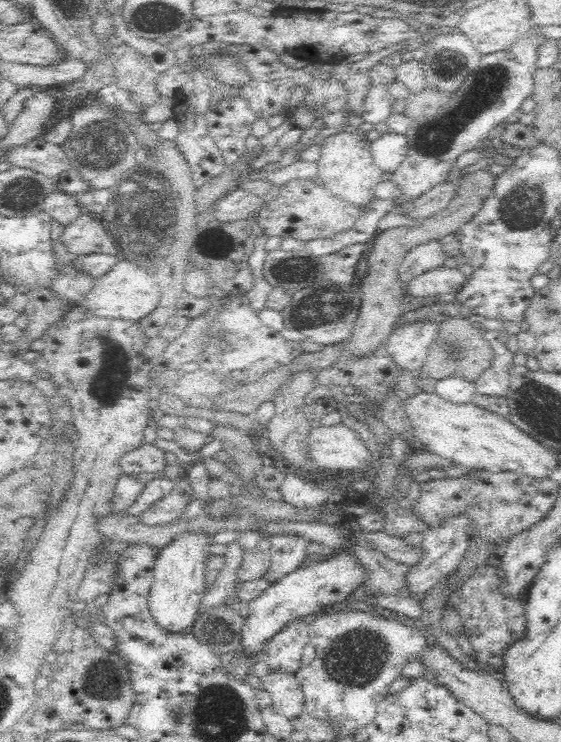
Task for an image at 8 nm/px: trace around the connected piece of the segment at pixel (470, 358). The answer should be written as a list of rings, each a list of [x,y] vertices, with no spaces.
[[[454,314],[440,320],[440,334],[430,344],[421,370],[434,380],[456,376],[468,382],[475,382],[483,370],[489,367],[492,357],[493,352],[489,343],[484,340],[483,329],[472,324],[467,318],[460,318]]]

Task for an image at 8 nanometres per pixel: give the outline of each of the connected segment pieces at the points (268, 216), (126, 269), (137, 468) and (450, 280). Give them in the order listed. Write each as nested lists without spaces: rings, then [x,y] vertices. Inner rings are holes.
[[[292,178],[280,186],[277,195],[266,207],[266,212],[262,212],[257,221],[263,232],[270,237],[290,237],[308,242],[314,239],[329,239],[352,228],[360,218],[361,212],[362,209],[353,203],[330,195],[319,179]]]
[[[121,259],[114,270],[106,272],[100,278],[95,278],[94,287],[86,293],[86,296],[79,304],[86,307],[98,318],[140,320],[146,314],[150,314],[154,310],[154,306],[158,304],[158,300],[160,300],[161,288],[156,282],[157,280],[154,280],[150,274],[146,274],[142,268],[134,266],[132,262],[122,262]]]
[[[145,442],[140,448],[136,448],[124,456],[120,468],[123,476],[137,476],[142,473],[152,476],[160,474],[166,469],[164,452],[152,443]]]
[[[444,265],[433,268],[425,274],[418,274],[405,286],[406,293],[424,298],[432,298],[438,294],[448,294],[460,290],[467,280],[458,267],[448,268]]]

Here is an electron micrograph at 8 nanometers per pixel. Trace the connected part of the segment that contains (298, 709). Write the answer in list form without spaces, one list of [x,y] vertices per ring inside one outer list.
[[[268,669],[260,678],[263,688],[270,693],[274,710],[291,721],[304,714],[304,697],[295,673],[278,672]]]

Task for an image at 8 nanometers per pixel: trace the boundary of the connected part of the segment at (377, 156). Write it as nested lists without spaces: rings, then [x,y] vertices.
[[[386,133],[368,145],[374,164],[392,174],[406,156],[408,143],[403,135]]]

